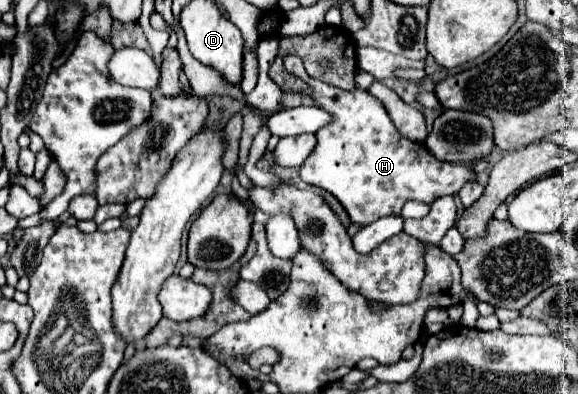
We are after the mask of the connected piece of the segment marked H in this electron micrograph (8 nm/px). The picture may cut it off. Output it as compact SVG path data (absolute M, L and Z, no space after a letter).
M286 56L284 66L312 88L312 100L318 108L332 116L332 122L316 132L318 146L310 152L310 158L300 166L300 178L308 184L320 186L332 192L346 208L352 222L362 226L390 214L400 214L408 200L432 204L446 194L458 194L464 182L476 180L472 168L442 162L428 152L420 142L404 138L392 124L382 102L366 90L340 90L310 78L296 56Z

